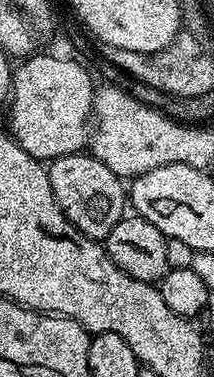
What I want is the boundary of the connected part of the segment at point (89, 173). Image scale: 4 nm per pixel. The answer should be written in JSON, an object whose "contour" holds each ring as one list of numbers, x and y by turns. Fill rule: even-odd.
{"contour":[[92,153,64,154,54,158,47,166,55,196,65,218,83,235,102,241,127,210,127,190,124,181,107,168]]}

